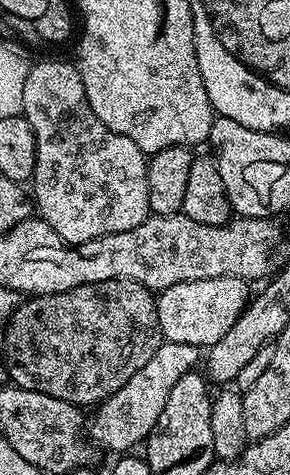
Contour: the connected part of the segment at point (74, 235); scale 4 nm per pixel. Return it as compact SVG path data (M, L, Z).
M40 61L31 66L26 75L26 87L22 87L22 115L34 129L36 162L30 182L30 197L39 220L45 221L68 245L86 243L102 235L114 235L138 227L148 216L146 195L146 171L148 157L126 135L118 135L90 111L86 99L86 87L82 87L82 75L75 64L68 61Z

